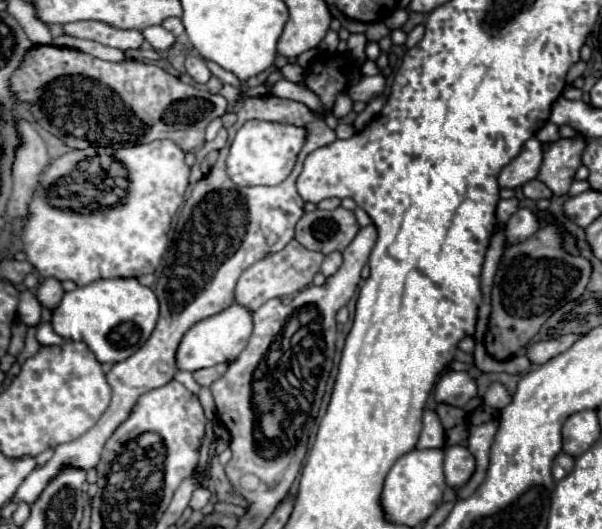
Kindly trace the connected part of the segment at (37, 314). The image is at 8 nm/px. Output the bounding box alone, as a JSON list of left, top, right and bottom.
[19,289,41,327]

